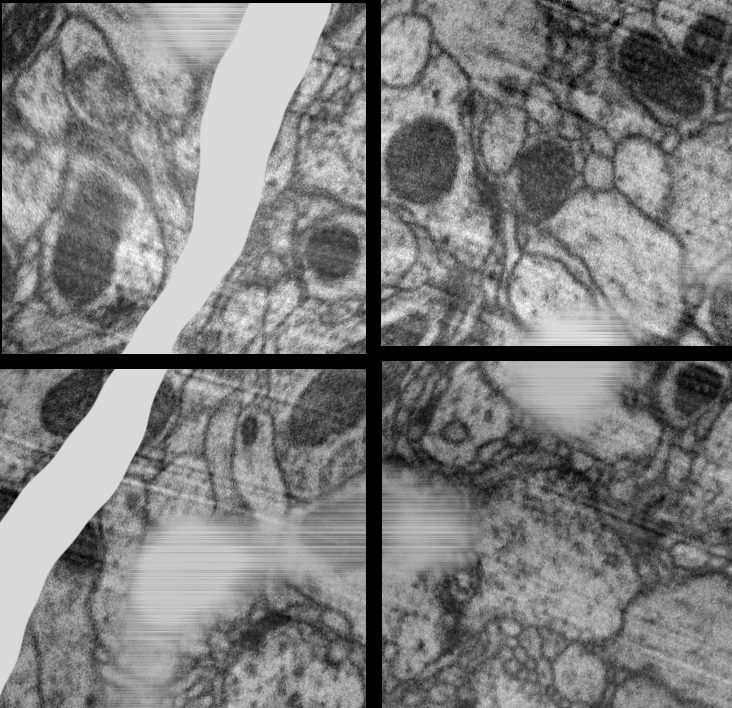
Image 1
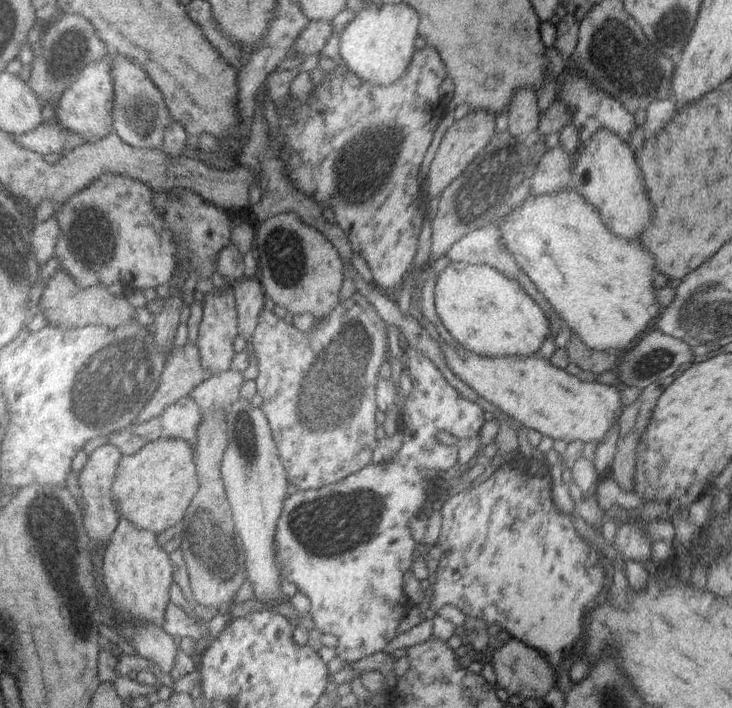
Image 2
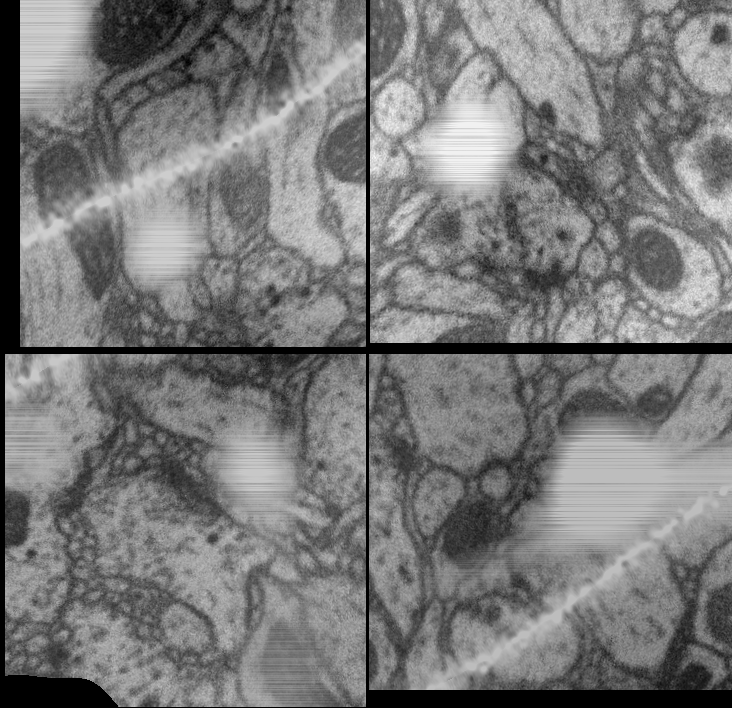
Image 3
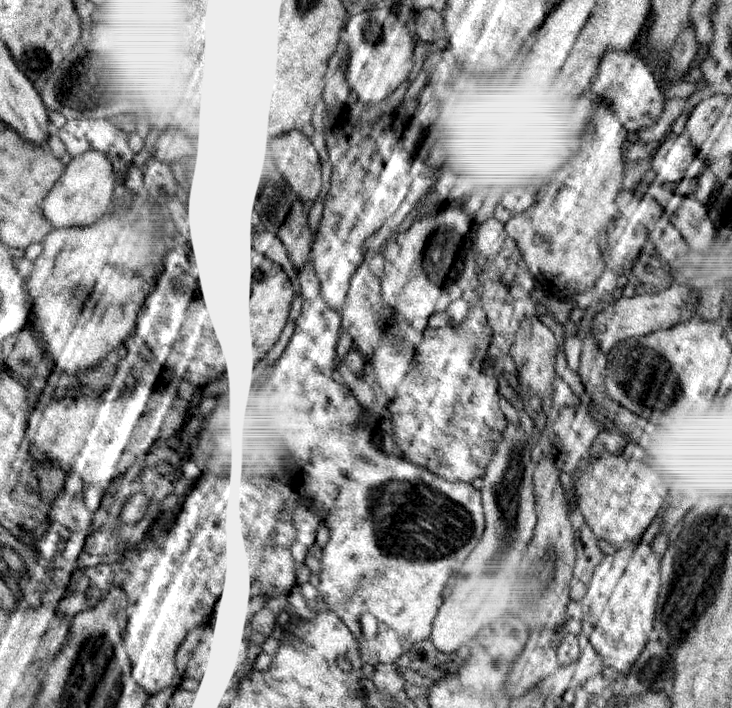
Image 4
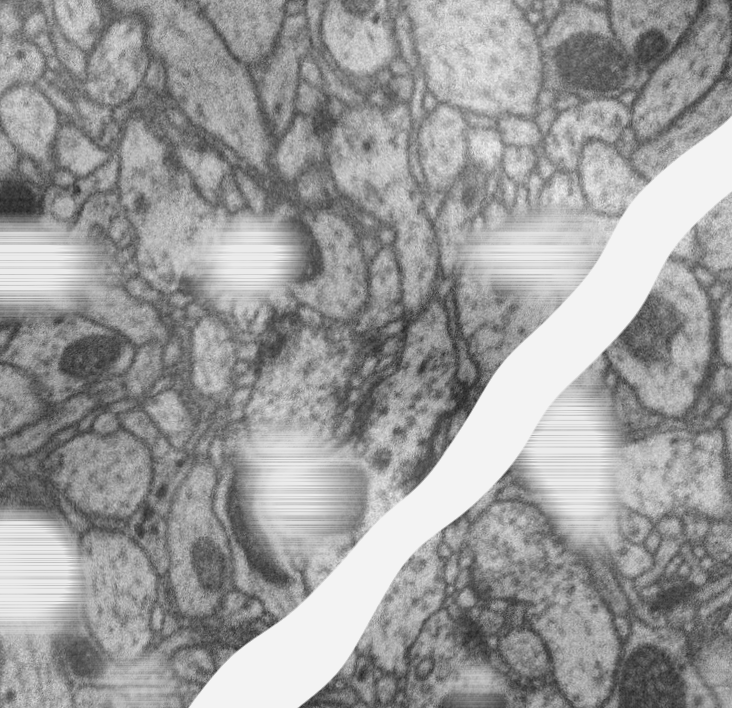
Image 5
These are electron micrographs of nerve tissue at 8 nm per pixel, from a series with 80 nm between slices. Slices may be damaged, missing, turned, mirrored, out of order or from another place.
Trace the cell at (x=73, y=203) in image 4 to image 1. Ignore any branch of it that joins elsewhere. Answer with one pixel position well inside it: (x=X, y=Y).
(x=640, y=170)

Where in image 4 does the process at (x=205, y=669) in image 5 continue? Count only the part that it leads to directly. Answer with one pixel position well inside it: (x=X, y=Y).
(x=587, y=664)

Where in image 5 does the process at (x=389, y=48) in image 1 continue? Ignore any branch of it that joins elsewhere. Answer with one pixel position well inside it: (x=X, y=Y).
(x=356, y=28)

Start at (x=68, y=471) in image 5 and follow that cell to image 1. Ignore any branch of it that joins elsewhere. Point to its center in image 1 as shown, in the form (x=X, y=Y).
(x=180, y=501)

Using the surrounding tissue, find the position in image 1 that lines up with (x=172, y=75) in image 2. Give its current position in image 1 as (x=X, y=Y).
(x=131, y=53)

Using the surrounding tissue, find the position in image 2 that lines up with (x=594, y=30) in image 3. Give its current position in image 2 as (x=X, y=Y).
(x=252, y=35)

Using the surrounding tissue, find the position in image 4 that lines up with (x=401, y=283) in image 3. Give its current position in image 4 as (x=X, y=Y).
(x=702, y=301)

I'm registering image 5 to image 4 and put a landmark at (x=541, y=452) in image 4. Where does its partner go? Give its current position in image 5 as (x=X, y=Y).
(x=205, y=428)

